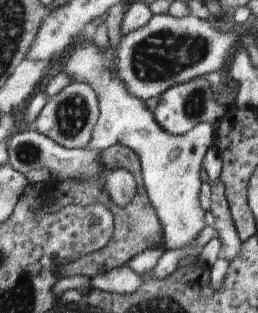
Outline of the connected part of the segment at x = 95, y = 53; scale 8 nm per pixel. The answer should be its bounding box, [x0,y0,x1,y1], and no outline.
[62,41,216,248]

